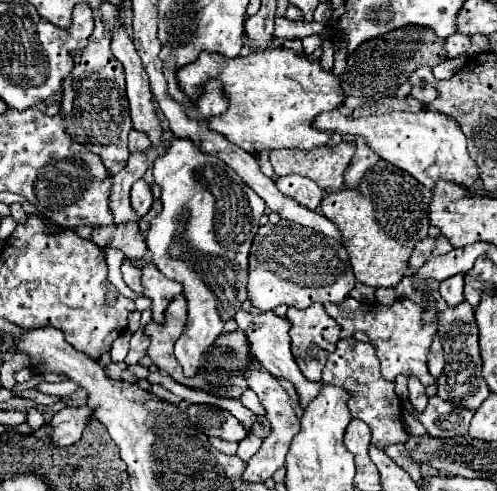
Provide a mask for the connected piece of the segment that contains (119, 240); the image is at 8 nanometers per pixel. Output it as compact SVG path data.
M130 221L124 225L108 225L108 227L94 227L92 241L98 247L114 247L120 249L128 259L142 259L146 255L144 235L138 229L138 223Z

